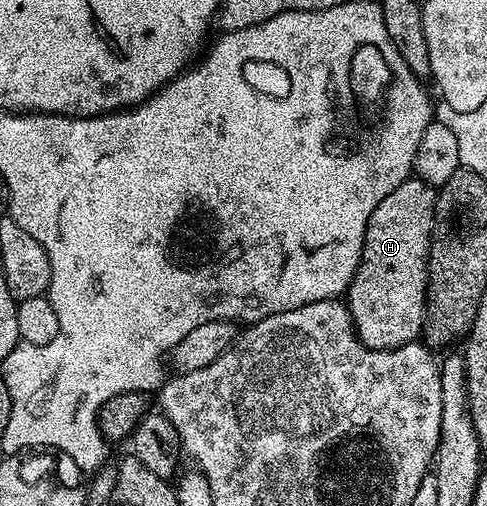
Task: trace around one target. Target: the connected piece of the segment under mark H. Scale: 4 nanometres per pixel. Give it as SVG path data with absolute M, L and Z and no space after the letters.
M409 178L393 194L385 194L369 218L363 235L363 258L345 293L355 332L366 348L393 350L420 339L427 318L427 259L436 195L432 185Z

